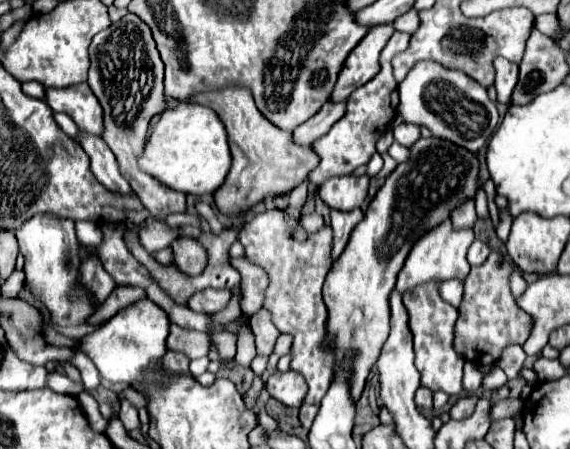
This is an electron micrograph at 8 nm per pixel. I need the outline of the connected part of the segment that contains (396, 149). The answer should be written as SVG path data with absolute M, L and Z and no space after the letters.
M394 140L392 146L388 148L388 154L400 164L400 162L406 162L406 160L410 158L410 148L406 148L406 146L402 146L402 144L398 144L398 142Z

